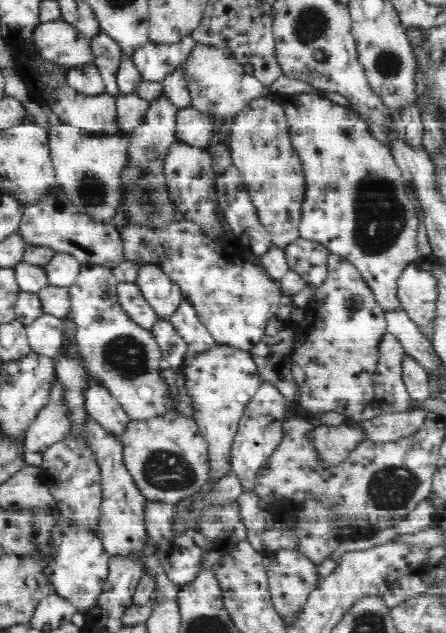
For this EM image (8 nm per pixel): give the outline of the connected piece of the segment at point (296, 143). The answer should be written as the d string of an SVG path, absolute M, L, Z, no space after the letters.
M300 93L292 95L291 99L284 105L284 114L292 149L299 157L299 162L302 163L303 178L305 179L302 203L299 205L300 215L300 237L307 240L316 240L330 248L331 253L345 257L350 260L362 274L371 292L374 294L378 305L384 313L400 313L403 311L402 302L398 297L398 281L402 277L402 273L412 263L420 262L418 256L418 246L416 243L416 234L418 228L418 219L414 210L414 206L407 198L404 190L404 179L400 168L397 166L390 148L382 145L378 140L372 137L368 126L358 117L354 110L347 106L342 106L332 103L330 100L318 94Z

